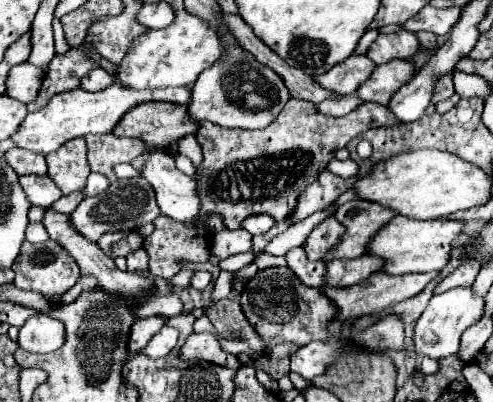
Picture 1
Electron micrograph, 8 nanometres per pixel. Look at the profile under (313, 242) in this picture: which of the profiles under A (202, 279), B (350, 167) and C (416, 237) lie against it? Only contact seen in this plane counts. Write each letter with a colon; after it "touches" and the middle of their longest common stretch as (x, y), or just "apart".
A: apart
B: apart
C: apart

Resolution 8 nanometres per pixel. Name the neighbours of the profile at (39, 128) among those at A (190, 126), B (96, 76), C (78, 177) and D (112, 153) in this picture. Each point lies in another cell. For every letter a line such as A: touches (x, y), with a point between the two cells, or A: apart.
A: touches (147, 101)
B: touches (96, 90)
C: touches (64, 143)
D: touches (97, 134)

